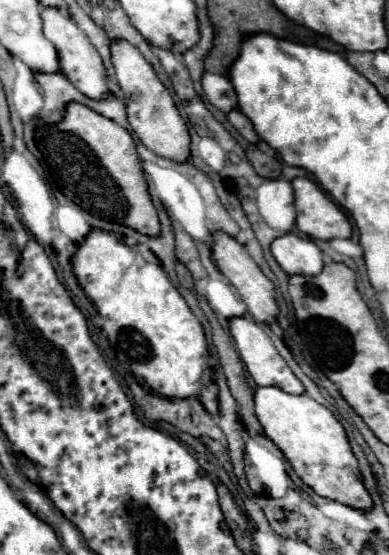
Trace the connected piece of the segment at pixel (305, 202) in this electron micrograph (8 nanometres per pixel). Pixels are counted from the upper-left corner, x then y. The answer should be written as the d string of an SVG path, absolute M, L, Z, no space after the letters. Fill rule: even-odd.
M294 178L296 226L316 240L350 238L352 226L346 214L310 178Z

